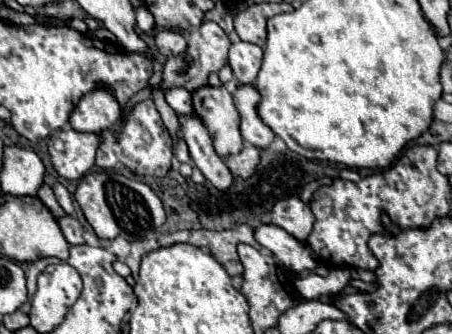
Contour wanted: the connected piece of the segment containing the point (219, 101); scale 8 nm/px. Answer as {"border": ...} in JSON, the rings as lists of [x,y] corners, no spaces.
{"border":[[[203,86],[193,94],[193,112],[207,126],[213,136],[215,152],[225,158],[241,152],[243,138],[239,132],[239,112],[233,104],[233,96],[225,86]]]}

